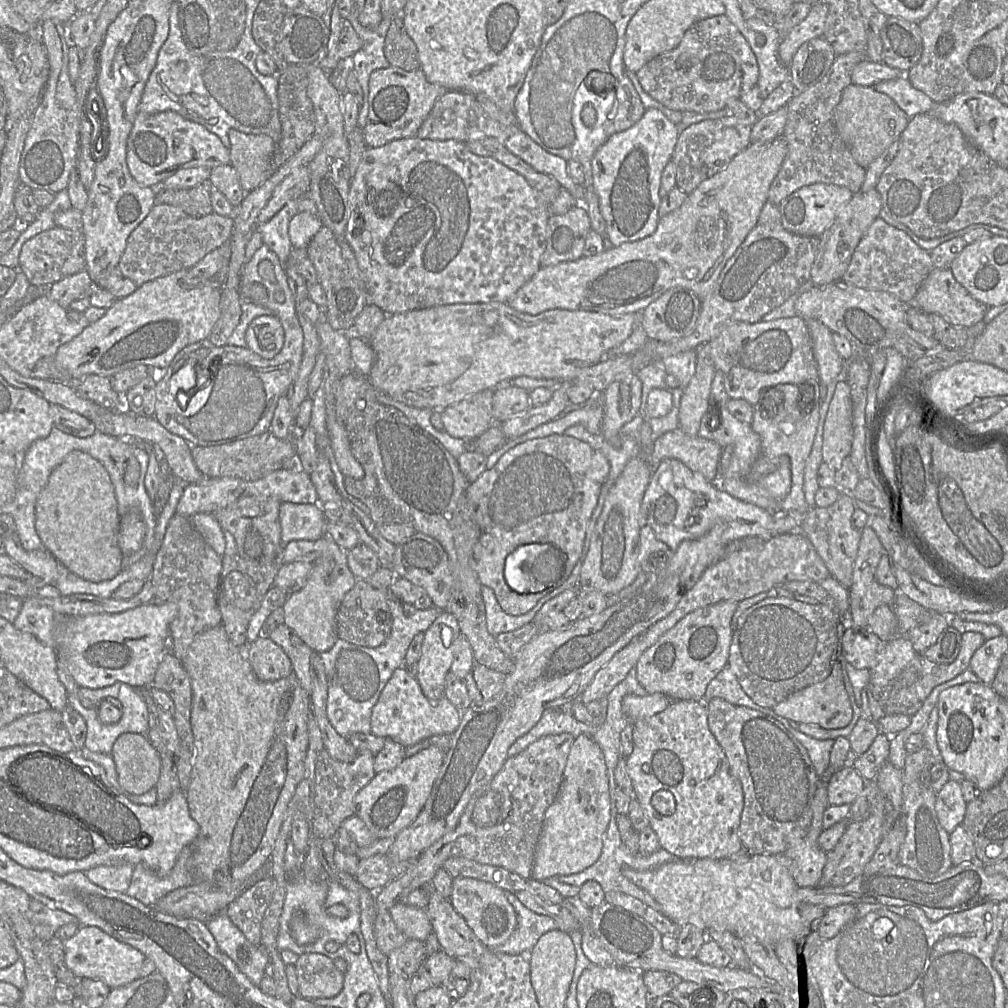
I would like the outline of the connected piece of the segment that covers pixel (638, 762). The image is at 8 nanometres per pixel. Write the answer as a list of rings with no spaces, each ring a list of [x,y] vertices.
[[[672,701],[664,711],[631,724],[633,726],[634,746],[632,753],[626,757],[626,770],[633,785],[633,798],[640,803],[649,821],[649,826],[657,835],[661,848],[670,852],[678,859],[722,859],[741,852],[742,843],[739,837],[739,825],[744,807],[743,789],[739,780],[731,774],[728,758],[709,729],[705,702]]]

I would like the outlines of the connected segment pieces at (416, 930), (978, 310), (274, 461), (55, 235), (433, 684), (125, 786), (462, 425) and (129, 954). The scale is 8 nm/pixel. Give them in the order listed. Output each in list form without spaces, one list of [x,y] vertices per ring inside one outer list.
[[[398,902],[390,909],[390,914],[397,928],[407,938],[426,941],[433,932],[432,924],[423,908]]]
[[[934,268],[911,305],[927,314],[938,314],[950,324],[964,328],[980,322],[989,308],[971,296],[955,279],[950,268]]]
[[[270,431],[262,434],[213,446],[192,446],[192,457],[205,478],[238,478],[256,481],[267,474],[282,469],[285,461],[293,458],[296,445],[293,437],[279,439]]]
[[[62,227],[41,232],[30,238],[22,247],[19,266],[34,287],[49,287],[63,278],[85,270],[85,247],[82,231]]]
[[[446,610],[424,634],[416,679],[424,695],[436,701],[445,696],[446,675],[454,658],[453,642],[462,634],[456,617]]]
[[[125,733],[112,746],[113,758],[120,787],[127,794],[140,795],[155,787],[161,760],[147,735]]]
[[[485,390],[453,403],[441,411],[443,430],[450,436],[473,440],[493,424],[493,390]]]
[[[80,926],[72,937],[62,942],[65,964],[75,975],[100,980],[111,989],[136,980],[145,958],[136,948],[118,941],[96,926]]]

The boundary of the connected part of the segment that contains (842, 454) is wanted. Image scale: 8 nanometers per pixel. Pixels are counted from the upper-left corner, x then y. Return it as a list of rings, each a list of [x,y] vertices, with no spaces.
[[[846,381],[837,383],[825,418],[822,457],[834,470],[841,468],[853,443],[852,401]]]

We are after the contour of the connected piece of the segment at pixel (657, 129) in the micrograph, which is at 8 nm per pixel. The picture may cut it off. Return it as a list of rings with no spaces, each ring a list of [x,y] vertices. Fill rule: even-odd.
[[[655,108],[646,109],[643,117],[629,129],[616,133],[612,135],[594,154],[592,159],[592,175],[593,175],[593,189],[596,192],[599,198],[599,206],[601,214],[605,220],[606,232],[604,235],[605,239],[608,239],[613,247],[618,247],[621,244],[627,242],[633,242],[641,240],[647,236],[652,235],[658,225],[660,219],[658,215],[661,196],[660,196],[660,187],[661,187],[661,178],[663,170],[665,169],[668,162],[672,160],[672,156],[675,150],[675,146],[678,142],[680,132],[677,128],[677,125],[671,122],[660,110]]]

